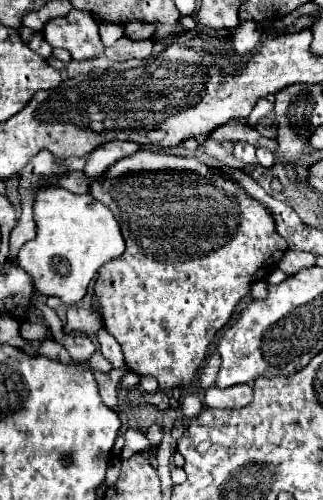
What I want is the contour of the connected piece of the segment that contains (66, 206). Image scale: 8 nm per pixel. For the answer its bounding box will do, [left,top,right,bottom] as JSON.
[18,185,124,305]

